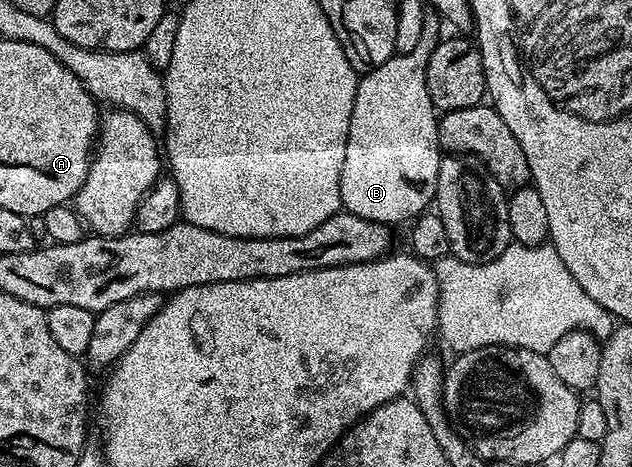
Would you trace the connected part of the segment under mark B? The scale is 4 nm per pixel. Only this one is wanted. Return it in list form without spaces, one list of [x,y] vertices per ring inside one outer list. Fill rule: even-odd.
[[[395,57],[359,78],[356,101],[352,105],[352,121],[348,129],[348,145],[344,153],[344,169],[340,173],[342,206],[356,217],[387,225],[413,221],[434,203],[438,170],[443,152],[438,145],[439,116],[426,97],[426,63],[416,57]]]

